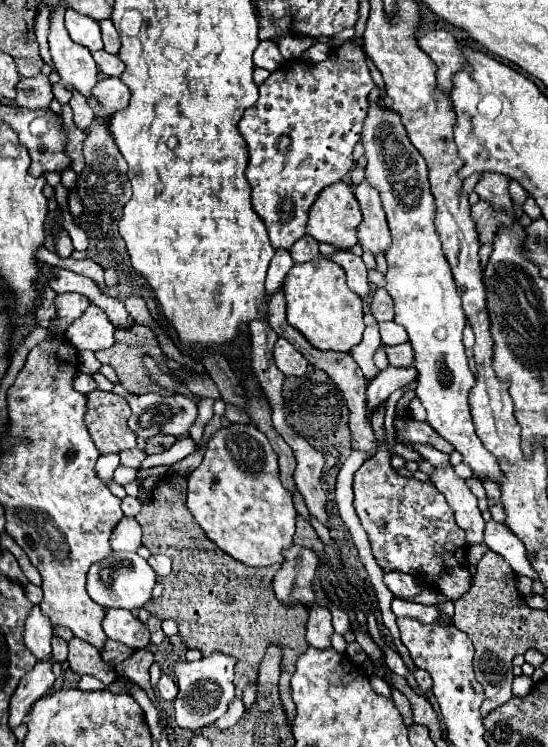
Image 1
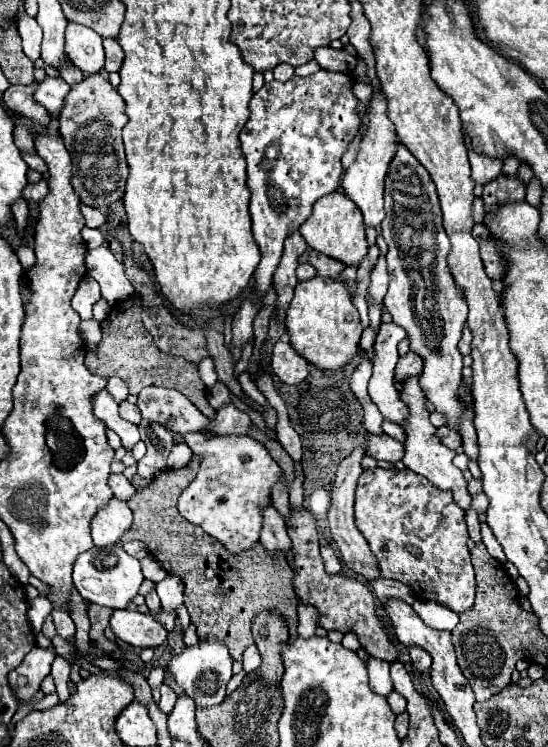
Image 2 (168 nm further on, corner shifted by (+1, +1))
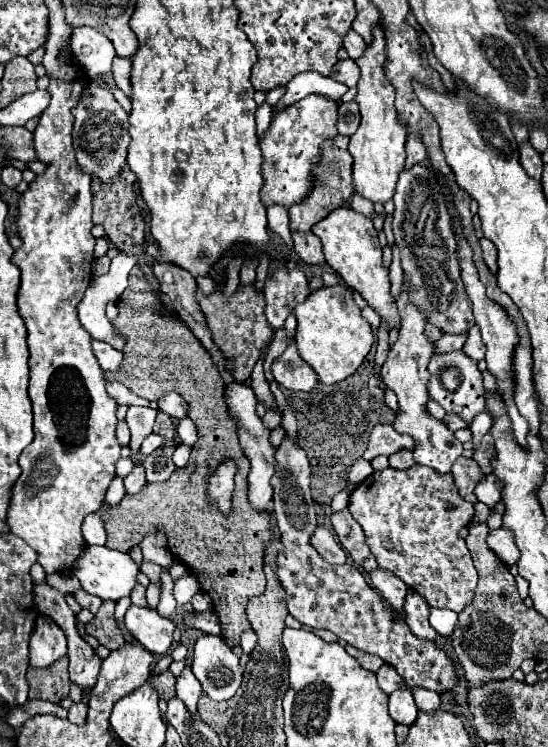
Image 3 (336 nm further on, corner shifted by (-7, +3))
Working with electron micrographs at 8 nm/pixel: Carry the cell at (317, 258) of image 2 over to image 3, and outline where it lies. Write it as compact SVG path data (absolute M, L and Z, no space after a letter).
M308 232L308 234L292 234L292 238L294 238L294 252L306 264L316 264L316 266L326 264L324 252L322 252L322 244L312 232Z

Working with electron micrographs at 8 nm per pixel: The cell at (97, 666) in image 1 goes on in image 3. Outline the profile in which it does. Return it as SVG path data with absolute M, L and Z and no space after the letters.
M82 588L74 592L74 598L76 598L76 602L80 604L80 608L90 610L92 614L96 614L96 612L98 612L98 608L100 608L100 604L102 604L102 600L100 600L100 598L96 598L96 596L92 596L92 594L84 592Z

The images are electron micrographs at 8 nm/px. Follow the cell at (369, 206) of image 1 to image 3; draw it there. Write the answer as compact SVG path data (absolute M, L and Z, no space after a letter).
M382 28L374 32L372 44L368 44L362 58L356 60L360 66L360 80L358 80L358 94L356 102L360 106L362 122L356 134L350 138L350 154L354 158L354 170L352 170L352 182L356 194L370 202L386 204L394 196L394 188L398 182L398 172L404 168L406 162L406 132L396 120L396 108L394 108L394 86L384 74L384 66L388 62L386 56L386 42Z

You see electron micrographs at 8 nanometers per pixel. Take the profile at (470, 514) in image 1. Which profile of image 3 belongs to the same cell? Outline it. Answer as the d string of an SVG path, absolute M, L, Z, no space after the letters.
M406 282L402 288L400 298L396 300L398 312L400 312L400 334L398 340L394 342L394 346L390 348L390 354L382 366L382 376L384 376L384 384L388 388L392 388L398 396L398 412L396 412L396 420L394 420L394 428L400 434L408 434L414 438L416 446L412 450L416 464L422 466L430 466L440 474L448 474L452 470L452 464L462 456L464 448L462 444L456 440L454 432L446 428L446 424L442 420L436 420L428 414L426 404L430 400L428 394L428 384L430 384L430 372L428 372L428 362L432 358L432 342L424 336L424 326L426 320L424 316L418 312L416 306L412 306L406 298Z

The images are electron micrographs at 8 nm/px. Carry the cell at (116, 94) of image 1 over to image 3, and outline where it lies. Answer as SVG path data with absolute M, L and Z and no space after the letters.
M88 80L84 92L80 94L78 106L72 108L72 114L76 118L74 122L74 150L76 160L80 168L96 178L100 184L112 184L114 178L122 174L122 166L126 164L130 136L128 136L128 114L118 104L118 100L112 96L110 88L96 84L94 80Z

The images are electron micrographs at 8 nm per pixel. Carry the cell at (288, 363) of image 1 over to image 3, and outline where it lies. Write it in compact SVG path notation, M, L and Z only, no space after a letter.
M290 342L282 356L278 356L272 364L272 374L276 382L288 390L308 392L318 382L316 372L300 358L296 344Z

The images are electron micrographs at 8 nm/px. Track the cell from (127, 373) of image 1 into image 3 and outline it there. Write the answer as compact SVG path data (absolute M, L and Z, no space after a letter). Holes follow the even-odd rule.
M136 266L130 270L128 282L130 282L128 288L118 298L120 314L112 322L114 332L124 338L124 360L122 360L120 370L104 372L104 378L108 382L126 384L132 392L136 392L138 396L142 396L146 400L158 400L164 392L170 392L170 390L180 392L184 396L184 400L188 400L188 404L190 404L188 418L198 428L198 442L192 446L192 456L184 468L178 468L162 484L146 484L144 490L136 496L126 494L124 500L120 502L120 506L114 508L110 512L110 516L106 516L106 530L108 530L106 546L120 550L120 552L128 552L134 544L140 544L148 532L162 528L166 532L166 540L168 540L168 548L170 548L172 558L184 562L188 566L190 574L198 580L202 592L206 592L212 598L214 612L218 614L218 620L222 626L222 638L228 640L230 648L234 648L234 646L240 646L240 634L246 630L252 630L252 626L246 618L248 600L254 596L260 596L266 590L266 576L264 576L264 548L266 546L264 544L266 544L266 540L270 542L274 538L272 516L270 514L256 514L256 512L252 512L252 508L248 504L248 482L246 482L246 476L250 472L248 460L244 460L244 452L242 452L240 442L238 442L236 426L232 424L228 408L224 404L226 384L224 384L216 364L212 362L210 354L192 336L192 332L186 328L184 322L180 322L176 316L168 316L168 318L160 316L162 304L156 298L156 294L148 288L144 274L140 274L140 270ZM224 456L234 458L236 464L240 464L240 476L236 476L236 496L234 496L236 512L232 514L232 520L224 520L224 516L220 516L220 512L212 512L212 508L208 508L208 494L206 494L208 476L210 476L210 472L214 472L216 464Z

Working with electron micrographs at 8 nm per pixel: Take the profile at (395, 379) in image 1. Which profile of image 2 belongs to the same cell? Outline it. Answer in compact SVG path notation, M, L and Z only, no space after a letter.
M408 352L396 364L396 380L408 378L408 376L420 376L422 366L424 366L424 360L416 352Z

